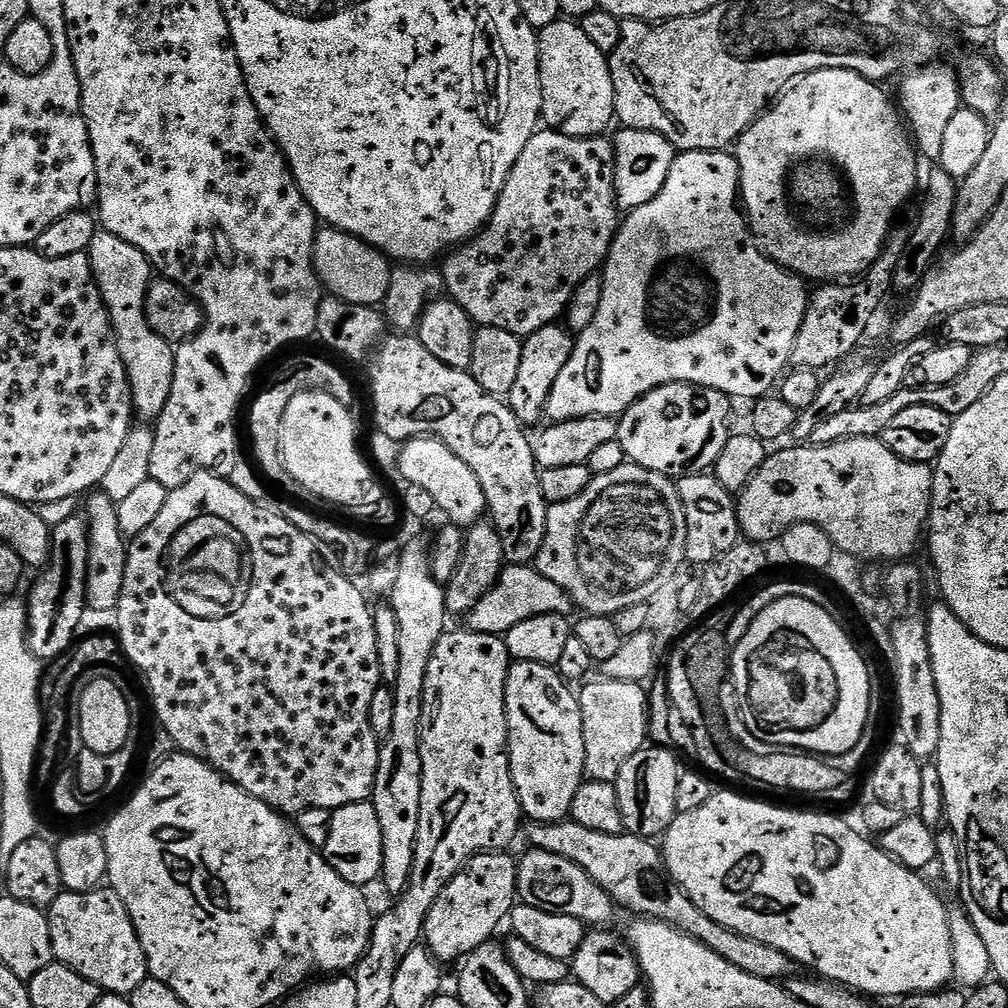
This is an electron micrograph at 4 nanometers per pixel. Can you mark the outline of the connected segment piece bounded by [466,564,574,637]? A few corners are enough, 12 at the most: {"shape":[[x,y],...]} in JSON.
{"shape":[[510,564],[467,612],[470,632],[503,637],[568,616],[572,599],[537,568]]}

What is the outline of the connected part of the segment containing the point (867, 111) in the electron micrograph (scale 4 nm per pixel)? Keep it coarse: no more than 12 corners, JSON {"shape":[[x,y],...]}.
{"shape":[[799,77],[740,135],[756,245],[805,281],[884,251],[916,188],[893,97]]}

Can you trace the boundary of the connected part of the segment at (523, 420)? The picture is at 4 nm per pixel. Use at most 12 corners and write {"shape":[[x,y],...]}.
{"shape":[[559,323],[523,337],[506,403],[525,426],[545,419],[576,336]]}

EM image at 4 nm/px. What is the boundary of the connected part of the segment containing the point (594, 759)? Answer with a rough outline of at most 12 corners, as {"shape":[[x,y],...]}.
{"shape":[[644,684],[578,692],[584,774],[610,784],[649,739]]}

